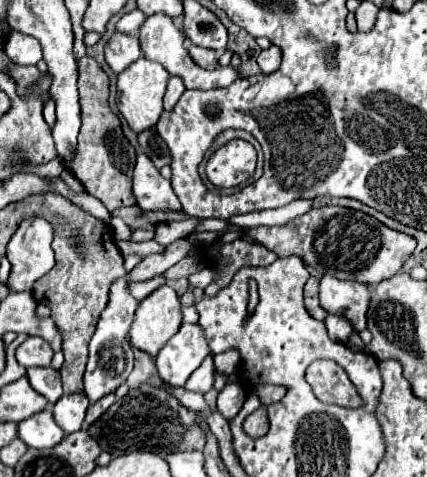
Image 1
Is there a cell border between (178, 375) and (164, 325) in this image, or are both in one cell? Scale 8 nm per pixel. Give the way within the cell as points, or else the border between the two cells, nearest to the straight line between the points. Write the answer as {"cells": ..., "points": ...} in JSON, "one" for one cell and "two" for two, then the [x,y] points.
{"cells":"two","points":[[155,358],[160,349],[178,333],[183,322]]}

